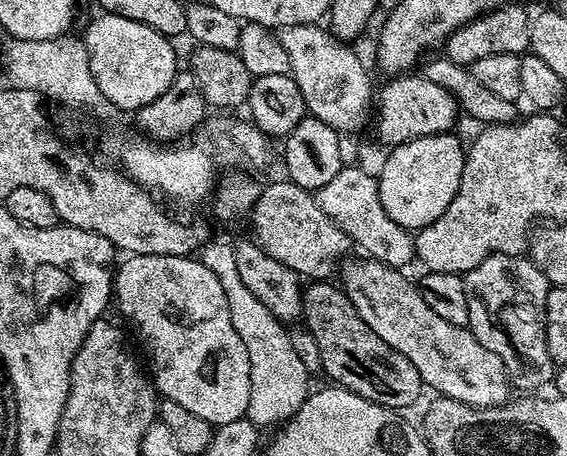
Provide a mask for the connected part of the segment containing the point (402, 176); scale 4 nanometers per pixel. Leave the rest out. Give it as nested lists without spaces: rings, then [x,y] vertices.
[[[438,133],[395,145],[378,172],[384,210],[397,225],[412,232],[432,225],[452,202],[463,172],[465,147],[453,133]]]

